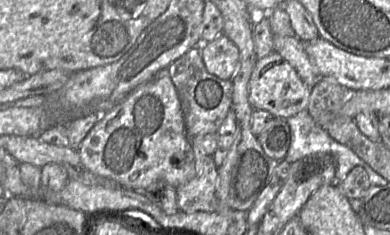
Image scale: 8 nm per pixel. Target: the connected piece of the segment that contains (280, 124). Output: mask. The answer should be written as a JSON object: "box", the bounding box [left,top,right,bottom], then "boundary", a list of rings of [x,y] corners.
{"box":[257,119,290,162],"boundary":[[[274,119],[257,135],[257,140],[270,158],[280,162],[285,159],[290,143],[290,127],[286,119]]]}

